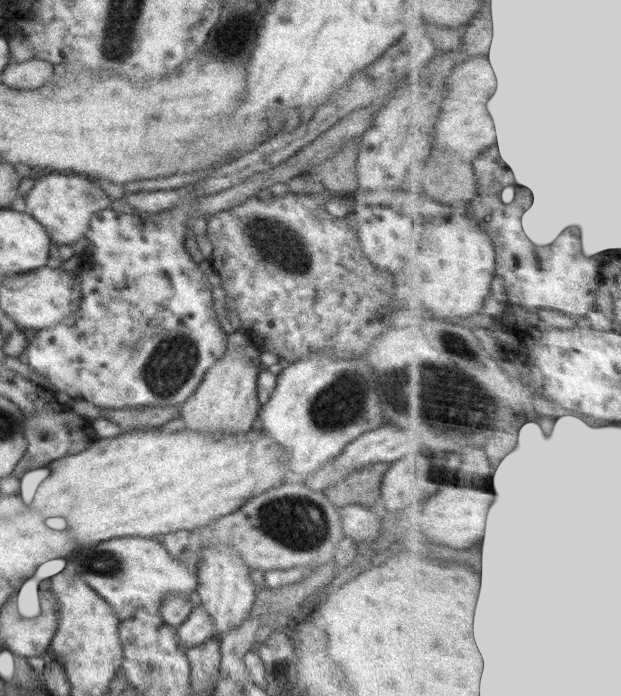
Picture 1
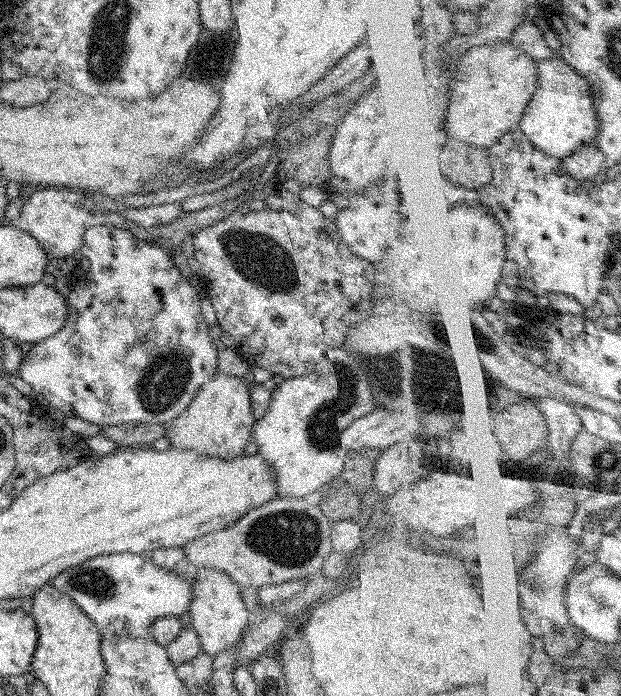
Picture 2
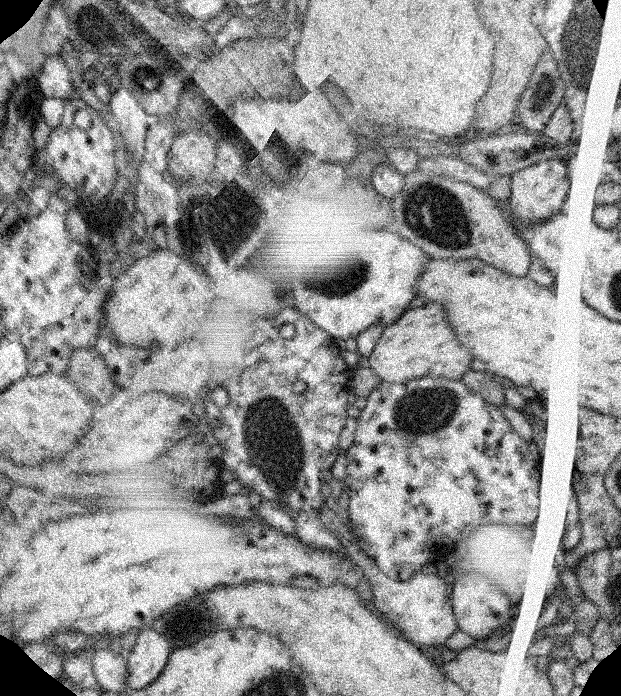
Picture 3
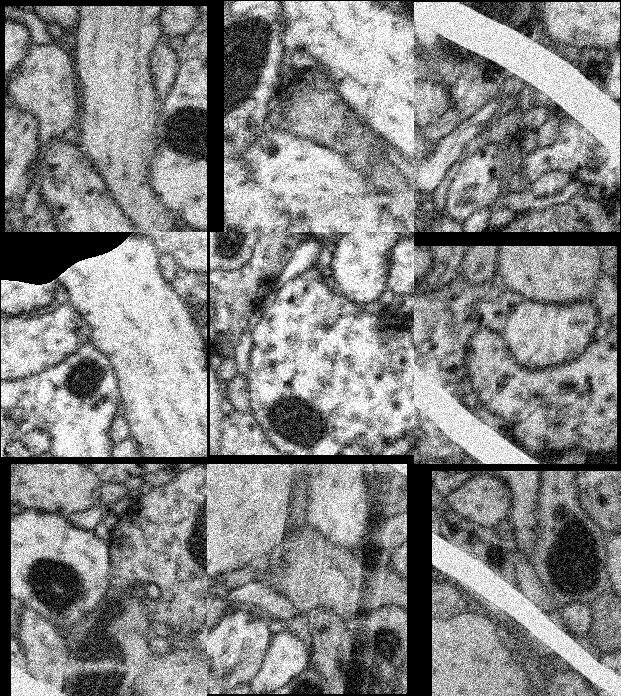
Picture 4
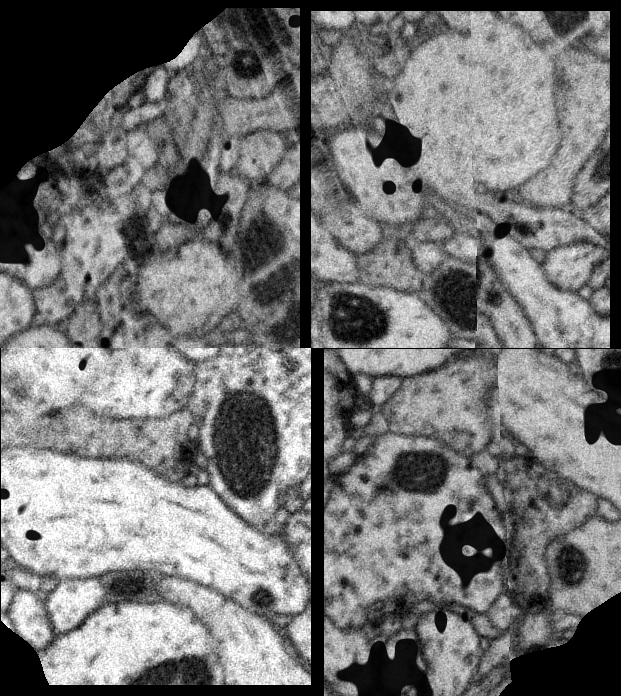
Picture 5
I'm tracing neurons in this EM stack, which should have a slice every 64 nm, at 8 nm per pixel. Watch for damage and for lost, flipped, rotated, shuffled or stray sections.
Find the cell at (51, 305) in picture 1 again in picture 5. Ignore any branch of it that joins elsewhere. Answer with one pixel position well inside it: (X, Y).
(450, 643)

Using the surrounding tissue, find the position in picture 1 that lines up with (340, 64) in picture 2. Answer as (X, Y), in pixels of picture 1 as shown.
(366, 76)

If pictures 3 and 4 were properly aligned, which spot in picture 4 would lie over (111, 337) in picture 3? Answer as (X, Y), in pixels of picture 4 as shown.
(441, 264)

